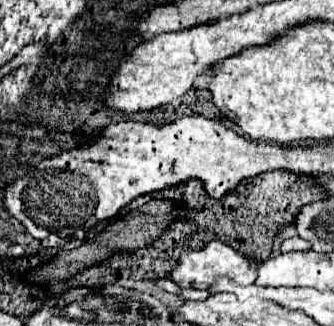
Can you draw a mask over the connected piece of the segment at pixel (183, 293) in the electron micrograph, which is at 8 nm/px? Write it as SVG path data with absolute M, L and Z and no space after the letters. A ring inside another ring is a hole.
M178 286L178 293L176 294L182 298L182 300L199 301L208 297L209 292L207 290L199 290L194 288L182 289Z

